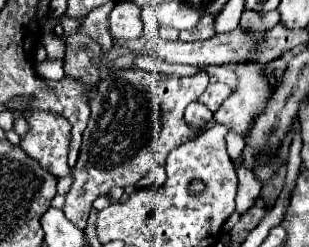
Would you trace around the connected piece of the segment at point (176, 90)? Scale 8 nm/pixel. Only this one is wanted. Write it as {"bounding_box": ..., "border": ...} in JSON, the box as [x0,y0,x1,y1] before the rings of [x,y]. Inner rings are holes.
{"bounding_box":[63,70,209,228],"border":[[[111,70],[105,78],[99,80],[97,90],[91,94],[91,118],[87,130],[83,132],[83,144],[79,152],[79,160],[73,168],[73,186],[65,196],[63,212],[65,216],[77,226],[85,228],[91,204],[97,196],[107,194],[113,186],[133,188],[151,168],[163,166],[169,152],[187,140],[195,138],[197,130],[191,130],[185,120],[183,112],[189,102],[195,102],[209,84],[207,74],[195,74],[189,78],[173,78],[161,72],[147,72],[147,70]]]}

